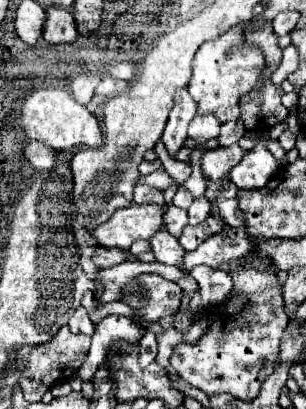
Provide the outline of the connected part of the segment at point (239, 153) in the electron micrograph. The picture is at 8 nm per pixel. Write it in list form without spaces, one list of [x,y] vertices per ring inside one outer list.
[[[233,144],[229,148],[215,148],[205,152],[201,160],[203,172],[209,176],[209,180],[221,180],[235,164],[241,162],[245,150],[239,144]]]

